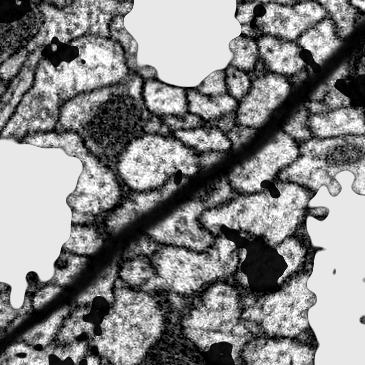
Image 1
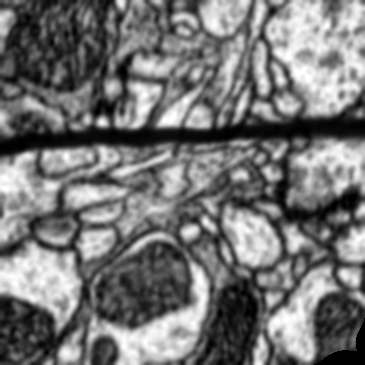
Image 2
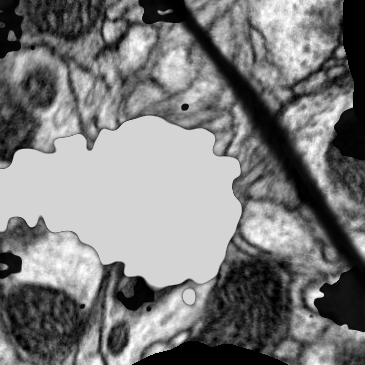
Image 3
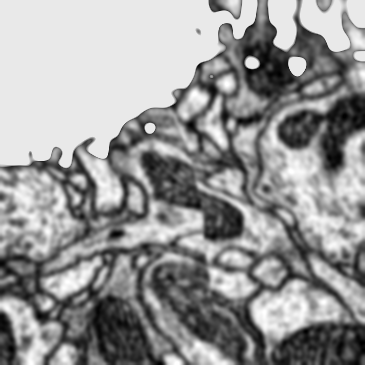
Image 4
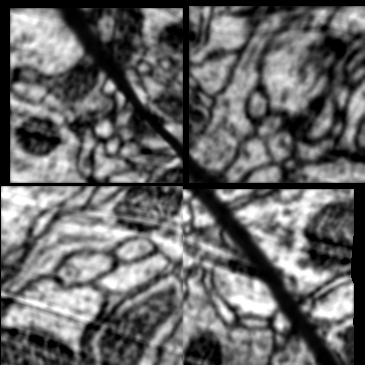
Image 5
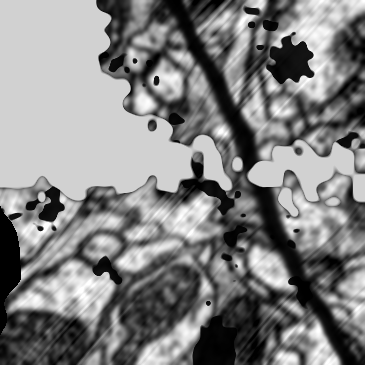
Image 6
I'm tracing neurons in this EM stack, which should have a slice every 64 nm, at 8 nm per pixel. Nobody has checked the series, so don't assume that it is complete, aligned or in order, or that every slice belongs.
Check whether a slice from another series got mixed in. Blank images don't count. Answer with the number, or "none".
1

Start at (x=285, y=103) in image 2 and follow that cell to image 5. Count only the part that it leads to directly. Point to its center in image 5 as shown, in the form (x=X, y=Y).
(x=282, y=147)

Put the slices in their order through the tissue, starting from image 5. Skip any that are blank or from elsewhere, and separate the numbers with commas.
5, 4, 6, 3, 2

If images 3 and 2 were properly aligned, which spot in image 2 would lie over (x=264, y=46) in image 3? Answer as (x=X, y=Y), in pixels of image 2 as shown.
(x=292, y=80)

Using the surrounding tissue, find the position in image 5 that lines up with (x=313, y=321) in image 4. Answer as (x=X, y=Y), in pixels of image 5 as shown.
(x=24, y=322)

